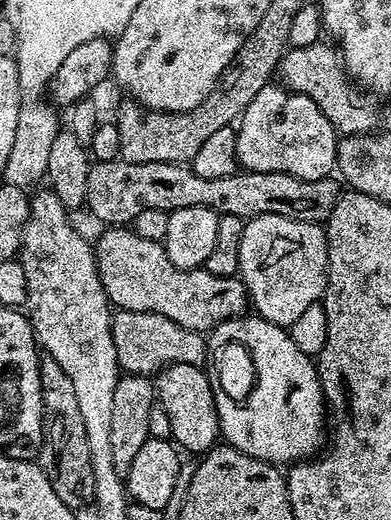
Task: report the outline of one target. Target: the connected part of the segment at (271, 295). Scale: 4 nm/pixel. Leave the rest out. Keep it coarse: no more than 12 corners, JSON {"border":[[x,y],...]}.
{"border":[[248,218],[239,276],[256,316],[288,327],[324,298],[324,228]]}

